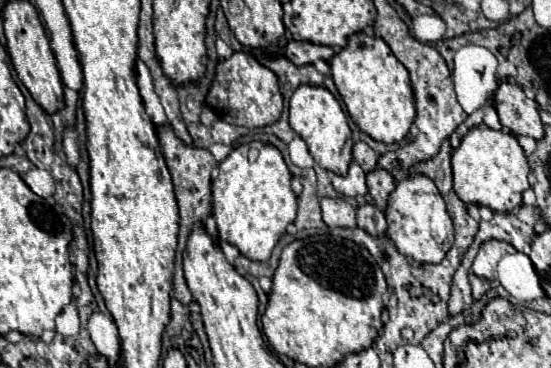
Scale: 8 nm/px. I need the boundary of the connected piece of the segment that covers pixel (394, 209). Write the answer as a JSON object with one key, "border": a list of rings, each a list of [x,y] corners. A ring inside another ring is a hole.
{"border":[[[414,174],[406,180],[400,180],[394,192],[390,192],[390,200],[384,214],[388,222],[386,236],[394,242],[398,252],[414,258],[416,262],[438,264],[454,242],[454,228],[446,202],[440,196],[436,184],[424,174]]]}

